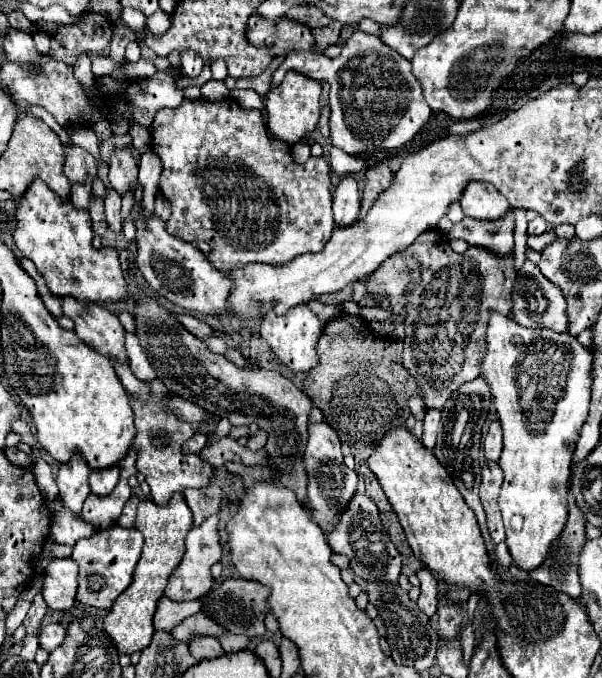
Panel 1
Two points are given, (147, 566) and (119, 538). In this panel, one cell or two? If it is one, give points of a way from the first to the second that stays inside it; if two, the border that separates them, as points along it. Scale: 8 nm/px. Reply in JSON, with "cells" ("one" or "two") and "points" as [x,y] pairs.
{"cells":"two","points":[[108,611],[116,602],[116,599],[119,599],[119,596],[130,586],[135,566],[141,557],[144,538],[142,533],[134,526]]}

